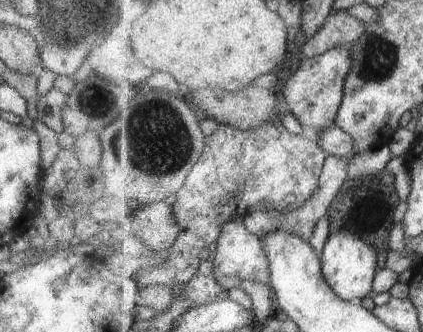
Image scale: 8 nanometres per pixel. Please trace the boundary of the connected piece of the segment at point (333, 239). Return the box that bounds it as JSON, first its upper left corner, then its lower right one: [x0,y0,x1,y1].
[321,231,378,303]

